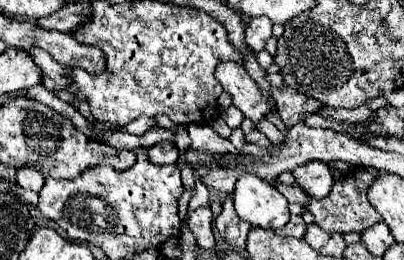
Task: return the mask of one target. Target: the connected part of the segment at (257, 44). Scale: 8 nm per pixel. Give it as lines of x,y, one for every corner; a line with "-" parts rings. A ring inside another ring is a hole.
265,16
251,18
249,24
247,24
245,34
247,34
247,38
245,38
247,44
249,44
255,52
261,52
261,50
265,48
267,40
273,36
273,34
271,34
271,22
269,22
269,18
265,18

